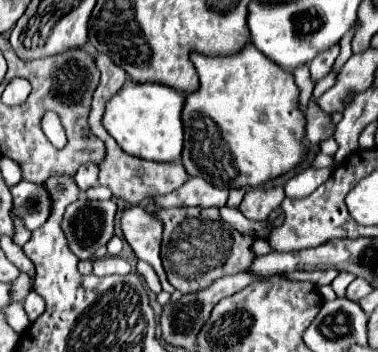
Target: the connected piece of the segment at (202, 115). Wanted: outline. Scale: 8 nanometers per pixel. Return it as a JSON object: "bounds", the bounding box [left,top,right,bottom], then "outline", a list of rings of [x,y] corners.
{"bounds":[181,42,307,190],"outline":[[[251,42],[231,56],[203,56],[193,52],[189,58],[199,74],[199,88],[185,96],[185,106],[181,110],[185,126],[181,162],[189,176],[201,176],[213,186],[231,190],[263,184],[301,162],[307,152],[303,146],[305,118],[297,108],[299,88],[293,82],[293,74],[269,62],[269,58],[265,58]]]}

